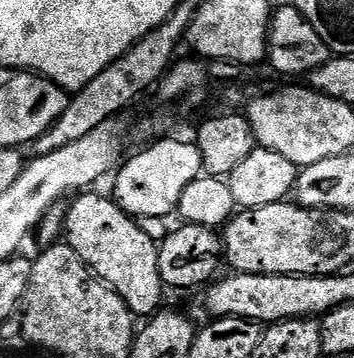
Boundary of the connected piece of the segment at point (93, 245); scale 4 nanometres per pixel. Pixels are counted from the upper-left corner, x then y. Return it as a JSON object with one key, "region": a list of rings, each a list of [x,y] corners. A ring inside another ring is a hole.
{"region":[[[84,191],[67,208],[63,236],[66,243],[91,269],[95,277],[106,282],[126,303],[133,318],[151,318],[161,312],[166,286],[158,271],[157,238],[140,229],[141,222],[122,211],[111,196],[99,197],[96,191]]]}

